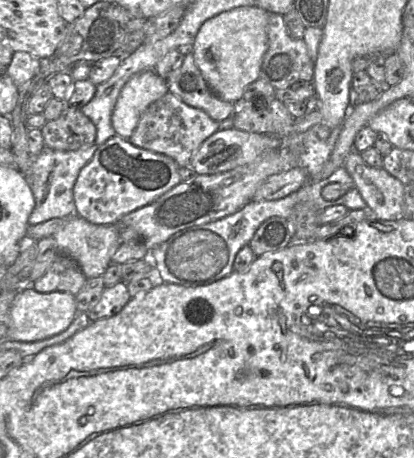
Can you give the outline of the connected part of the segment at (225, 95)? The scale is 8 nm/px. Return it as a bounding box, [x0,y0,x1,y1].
[192,6,269,104]

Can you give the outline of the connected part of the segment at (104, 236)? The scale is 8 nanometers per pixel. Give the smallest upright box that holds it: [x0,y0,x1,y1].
[52,214,120,279]

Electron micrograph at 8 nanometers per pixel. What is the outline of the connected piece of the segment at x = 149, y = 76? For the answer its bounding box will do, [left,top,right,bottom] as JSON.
[111,70,167,140]

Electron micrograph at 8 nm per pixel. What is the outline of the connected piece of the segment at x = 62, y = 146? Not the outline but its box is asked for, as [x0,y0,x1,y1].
[41,108,96,151]

